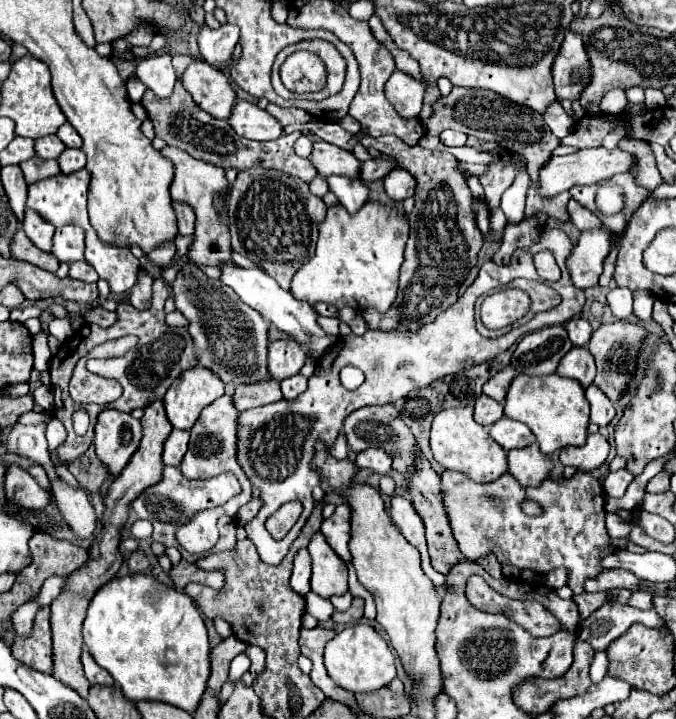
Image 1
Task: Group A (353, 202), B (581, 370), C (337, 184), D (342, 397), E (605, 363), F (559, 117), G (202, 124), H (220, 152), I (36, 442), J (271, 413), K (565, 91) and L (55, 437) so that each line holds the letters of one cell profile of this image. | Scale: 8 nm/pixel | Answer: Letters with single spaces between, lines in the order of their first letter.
A C
B
D J
E
F
G H
I
K
L

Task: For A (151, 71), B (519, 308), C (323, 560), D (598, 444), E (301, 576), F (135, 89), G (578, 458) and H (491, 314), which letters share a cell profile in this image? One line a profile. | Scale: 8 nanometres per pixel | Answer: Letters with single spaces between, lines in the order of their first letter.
A
B H
C
D G
E
F

